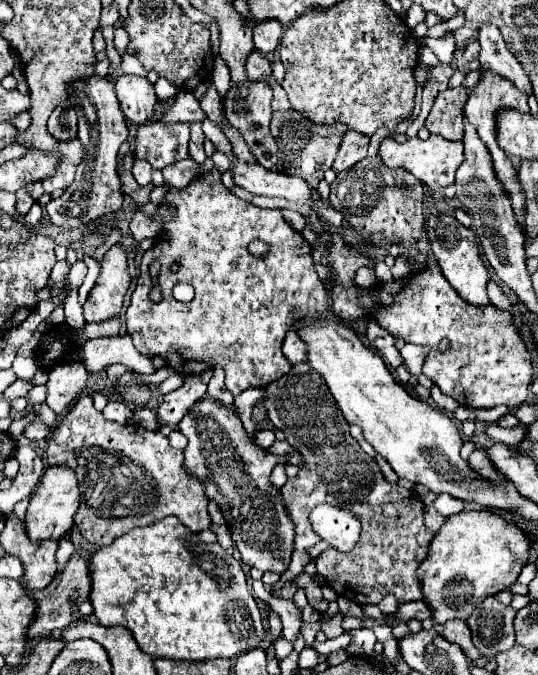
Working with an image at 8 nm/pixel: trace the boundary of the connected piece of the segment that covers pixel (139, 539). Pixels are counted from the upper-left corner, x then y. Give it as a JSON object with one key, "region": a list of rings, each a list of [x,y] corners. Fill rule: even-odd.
{"region":[[[167,516],[145,528],[133,528],[113,540],[111,546],[103,546],[91,554],[91,604],[101,626],[121,624],[133,634],[139,648],[155,658],[235,658],[245,650],[259,648],[267,636],[241,562],[229,556],[219,544],[201,542],[199,536],[185,528],[175,516]],[[231,612],[233,630],[227,618]]]}

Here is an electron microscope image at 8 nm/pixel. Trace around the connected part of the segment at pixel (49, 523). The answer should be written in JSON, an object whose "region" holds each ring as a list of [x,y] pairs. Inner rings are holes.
{"region":[[[65,464],[59,466],[49,466],[37,486],[37,490],[33,492],[31,504],[27,508],[27,534],[31,536],[33,542],[43,542],[47,538],[63,538],[71,526],[73,526],[73,516],[79,510],[81,504],[81,494],[79,494],[79,482],[75,472],[71,472]]]}

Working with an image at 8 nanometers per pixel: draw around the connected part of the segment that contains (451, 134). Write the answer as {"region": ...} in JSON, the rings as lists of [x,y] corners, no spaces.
{"region":[[[449,88],[435,98],[435,104],[425,120],[425,128],[431,134],[441,134],[447,140],[463,138],[463,106],[469,96],[469,88]]]}

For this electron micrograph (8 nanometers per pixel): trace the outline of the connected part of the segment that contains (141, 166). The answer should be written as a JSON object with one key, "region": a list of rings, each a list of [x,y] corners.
{"region":[[[135,160],[131,172],[133,172],[135,180],[137,180],[141,186],[147,186],[147,184],[153,182],[153,180],[151,180],[151,166],[149,166],[147,162],[143,162],[143,160]]]}

